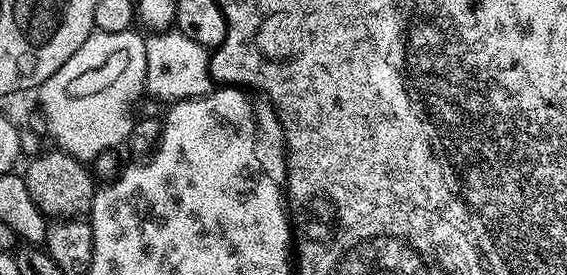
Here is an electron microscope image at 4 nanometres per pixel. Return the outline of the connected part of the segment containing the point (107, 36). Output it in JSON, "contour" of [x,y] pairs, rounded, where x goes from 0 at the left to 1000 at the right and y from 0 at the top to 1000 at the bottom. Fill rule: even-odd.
{"contour":[[[229,102],[160,120],[108,258],[86,273],[65,327],[67,393],[83,436],[81,480],[90,484],[102,538],[139,585],[162,593],[180,556],[206,538],[238,455],[231,393],[254,349],[263,225],[261,153],[252,153],[250,116],[238,116]]]}

